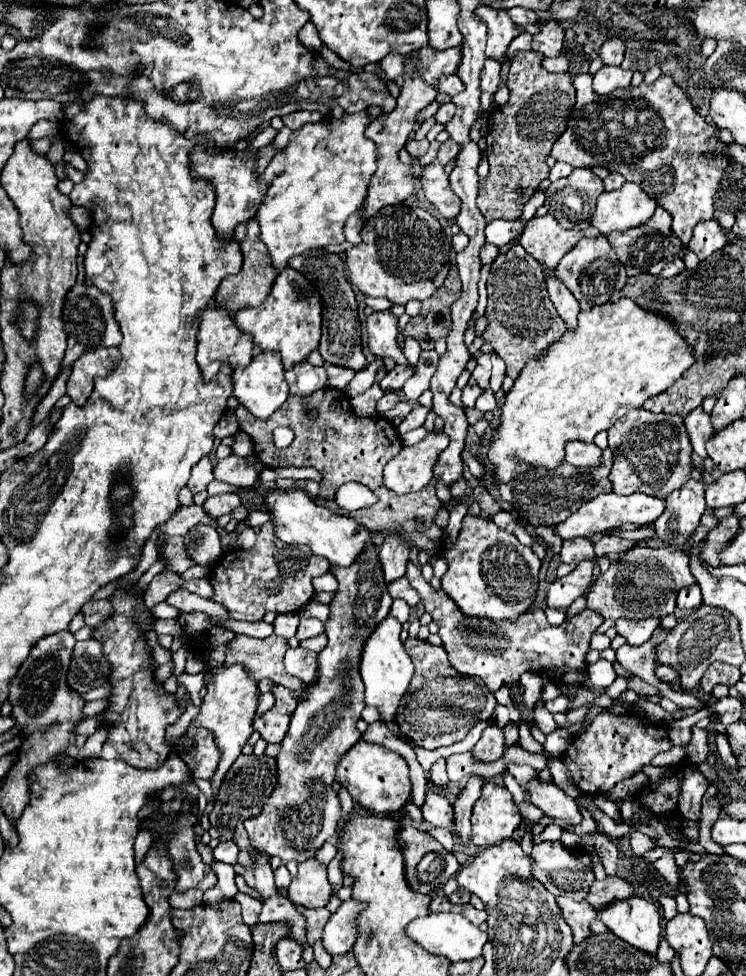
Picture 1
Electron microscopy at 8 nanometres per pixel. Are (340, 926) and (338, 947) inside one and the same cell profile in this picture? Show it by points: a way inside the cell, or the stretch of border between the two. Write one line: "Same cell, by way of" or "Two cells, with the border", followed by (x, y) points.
Same cell, by way of (333, 937)

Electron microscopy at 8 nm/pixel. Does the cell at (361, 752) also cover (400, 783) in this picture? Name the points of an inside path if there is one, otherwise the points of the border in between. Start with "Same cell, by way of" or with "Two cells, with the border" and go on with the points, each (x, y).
Same cell, by way of (384, 762)

